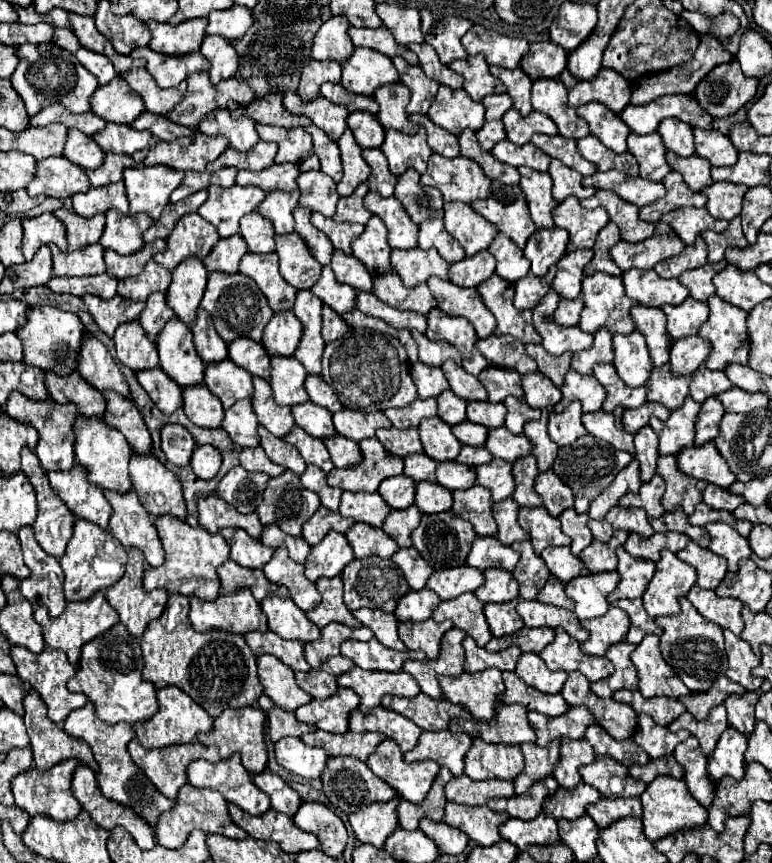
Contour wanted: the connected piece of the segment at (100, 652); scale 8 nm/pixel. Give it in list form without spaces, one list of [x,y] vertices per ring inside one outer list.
[[[118,623],[114,625],[114,631],[108,631],[100,639],[86,643],[86,647],[82,649],[80,669],[68,681],[68,689],[72,693],[84,693],[94,703],[98,719],[108,725],[116,725],[120,721],[126,721],[130,725],[146,723],[158,711],[158,703],[156,689],[142,677],[142,669],[144,661],[138,639],[128,635],[128,631]]]

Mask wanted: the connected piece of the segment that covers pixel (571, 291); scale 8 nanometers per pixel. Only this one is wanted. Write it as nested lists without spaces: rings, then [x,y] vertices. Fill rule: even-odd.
[[[592,249],[566,253],[562,261],[558,261],[558,273],[552,281],[552,289],[564,299],[576,299],[580,295],[580,283],[584,277],[584,267],[592,259]]]

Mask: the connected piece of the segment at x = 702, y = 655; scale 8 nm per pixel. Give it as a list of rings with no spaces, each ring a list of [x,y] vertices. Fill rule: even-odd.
[[[682,597],[680,605],[682,605],[680,615],[668,615],[656,619],[656,623],[664,629],[660,637],[662,657],[678,673],[678,677],[692,693],[702,693],[708,691],[718,677],[726,675],[728,659],[724,651],[724,637],[722,629],[716,623],[704,619],[686,597]]]

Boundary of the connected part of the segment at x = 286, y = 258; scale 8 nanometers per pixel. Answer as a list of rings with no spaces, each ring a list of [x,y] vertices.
[[[296,233],[276,235],[276,253],[280,257],[282,277],[296,289],[310,289],[322,271],[322,265],[310,255],[306,243]]]

